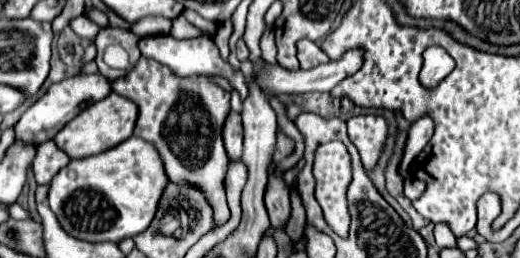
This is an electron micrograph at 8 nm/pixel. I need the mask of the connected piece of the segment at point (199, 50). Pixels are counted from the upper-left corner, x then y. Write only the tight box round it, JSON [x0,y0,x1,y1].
[139,35,247,99]

